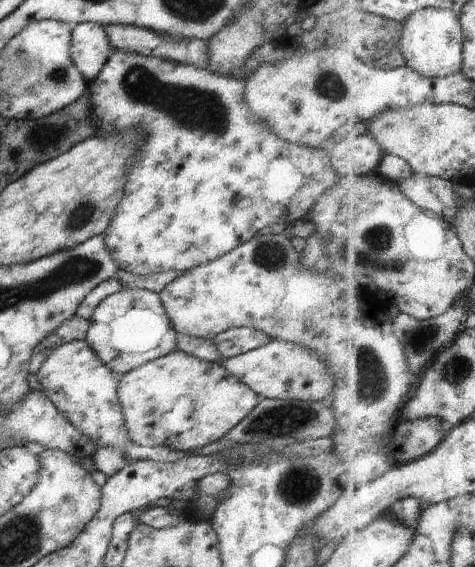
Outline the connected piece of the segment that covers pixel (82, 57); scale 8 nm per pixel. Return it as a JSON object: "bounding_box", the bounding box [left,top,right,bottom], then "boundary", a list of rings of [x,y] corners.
{"bounding_box":[71,22,114,82],"boundary":[[[94,22],[73,26],[71,31],[71,58],[76,69],[91,82],[114,52],[105,27]]]}

